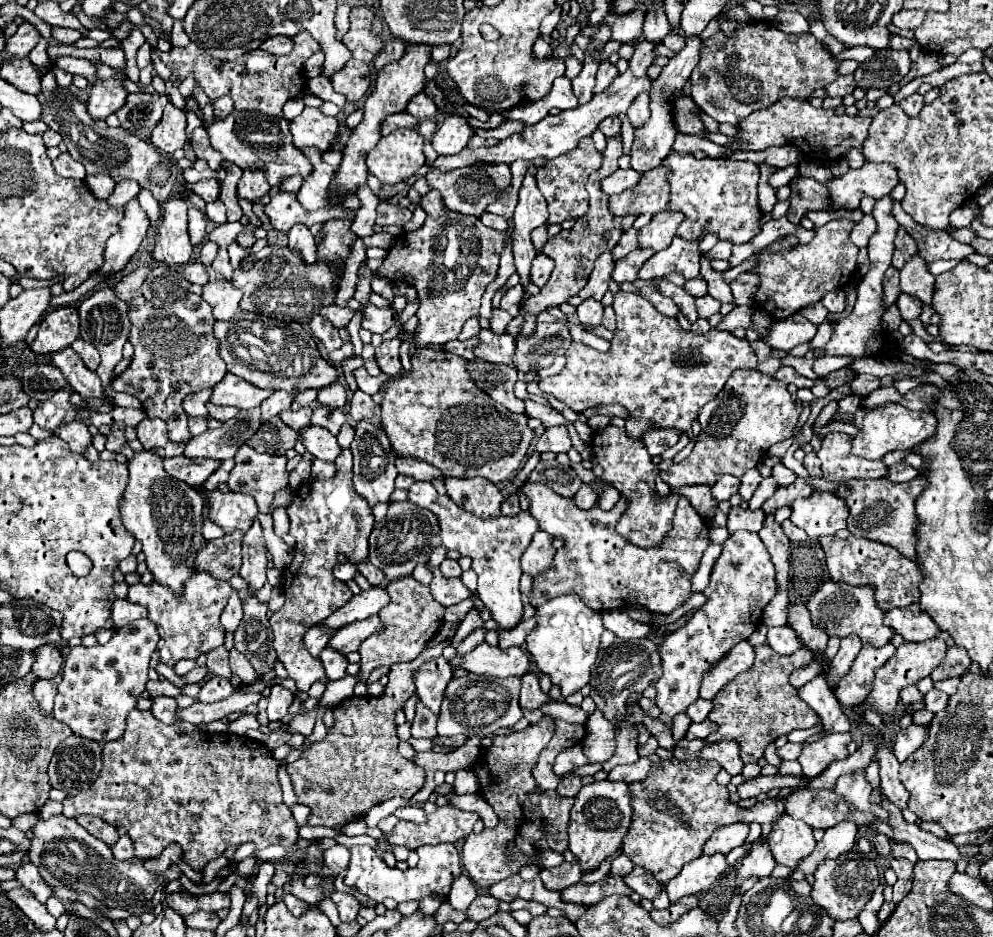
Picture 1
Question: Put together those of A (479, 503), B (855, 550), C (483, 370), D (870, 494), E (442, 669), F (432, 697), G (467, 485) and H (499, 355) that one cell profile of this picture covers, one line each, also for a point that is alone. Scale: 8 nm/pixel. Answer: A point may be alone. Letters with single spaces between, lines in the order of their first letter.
A G
B
C
D
E F
H

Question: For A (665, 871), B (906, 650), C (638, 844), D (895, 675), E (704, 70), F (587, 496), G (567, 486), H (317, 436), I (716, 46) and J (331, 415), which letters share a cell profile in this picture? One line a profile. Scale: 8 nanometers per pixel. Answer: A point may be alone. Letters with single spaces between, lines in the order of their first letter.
A C
B D
E I
F
G
H
J

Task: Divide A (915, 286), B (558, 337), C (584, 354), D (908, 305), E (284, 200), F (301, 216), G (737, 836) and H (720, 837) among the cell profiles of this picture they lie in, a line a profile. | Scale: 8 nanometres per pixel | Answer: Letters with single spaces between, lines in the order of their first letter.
A
B
C
D
E F
G H

